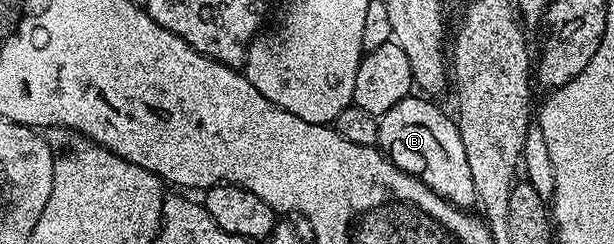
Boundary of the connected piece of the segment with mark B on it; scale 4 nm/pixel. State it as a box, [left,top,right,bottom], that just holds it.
[379,96,477,207]

